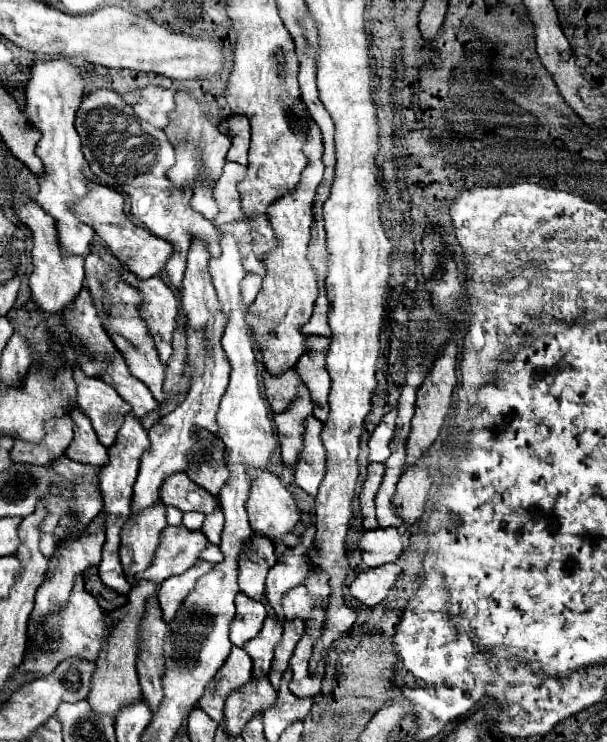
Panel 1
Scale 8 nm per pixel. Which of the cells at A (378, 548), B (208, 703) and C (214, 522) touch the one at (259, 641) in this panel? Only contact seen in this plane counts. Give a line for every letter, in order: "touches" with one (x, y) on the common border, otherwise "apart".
A: apart
B: touches (251, 659)
C: apart

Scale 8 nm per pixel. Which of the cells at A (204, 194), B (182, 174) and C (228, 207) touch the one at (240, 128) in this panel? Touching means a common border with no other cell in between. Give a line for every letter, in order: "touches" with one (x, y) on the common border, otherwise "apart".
A: apart
B: touches (227, 136)
C: touches (236, 162)

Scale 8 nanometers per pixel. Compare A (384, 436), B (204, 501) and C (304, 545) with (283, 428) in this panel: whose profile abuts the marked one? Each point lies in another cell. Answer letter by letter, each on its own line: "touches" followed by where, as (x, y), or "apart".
A: apart
B: apart
C: apart

